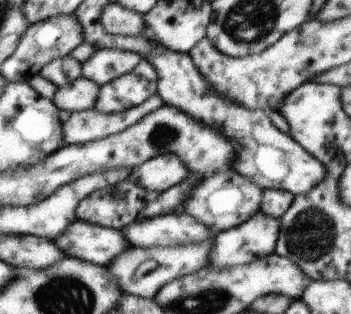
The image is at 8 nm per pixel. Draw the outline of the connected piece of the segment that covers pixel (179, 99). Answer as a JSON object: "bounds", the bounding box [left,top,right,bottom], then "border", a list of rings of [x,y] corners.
{"bounds":[143,41,328,196],"border":[[[157,41],[150,42],[150,52],[143,58],[157,73],[157,92],[169,107],[181,109],[204,125],[217,129],[234,146],[234,162],[230,169],[246,177],[261,189],[285,189],[293,196],[305,195],[317,187],[328,172],[325,165],[307,153],[293,137],[280,132],[270,122],[269,113],[260,109],[246,110],[216,96],[208,88],[202,74],[194,68],[187,53],[177,53]]]}

